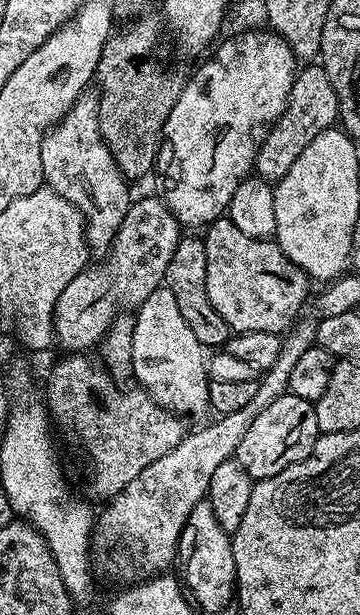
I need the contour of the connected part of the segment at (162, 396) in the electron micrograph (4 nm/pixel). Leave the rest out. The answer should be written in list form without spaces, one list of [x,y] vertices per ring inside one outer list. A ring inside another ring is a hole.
[[[162,285],[140,305],[134,314],[134,344],[132,345],[132,378],[148,395],[170,413],[191,420],[209,413],[208,358],[206,347],[194,336],[190,324],[178,309],[178,300],[168,285]]]

